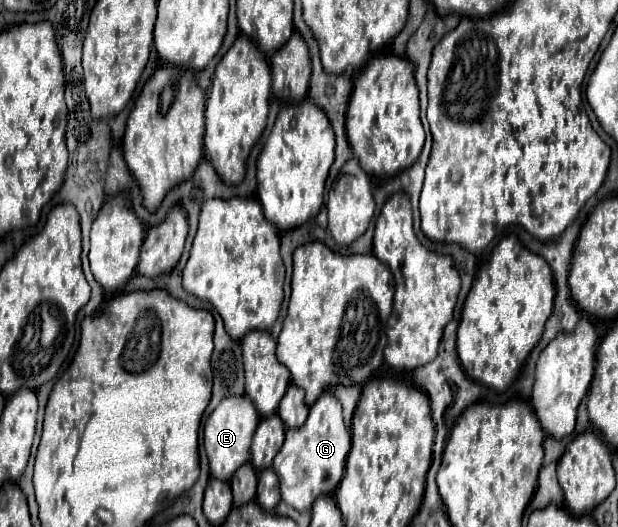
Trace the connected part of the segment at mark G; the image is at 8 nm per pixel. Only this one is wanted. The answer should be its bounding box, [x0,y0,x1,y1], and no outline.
[273,391,351,511]

